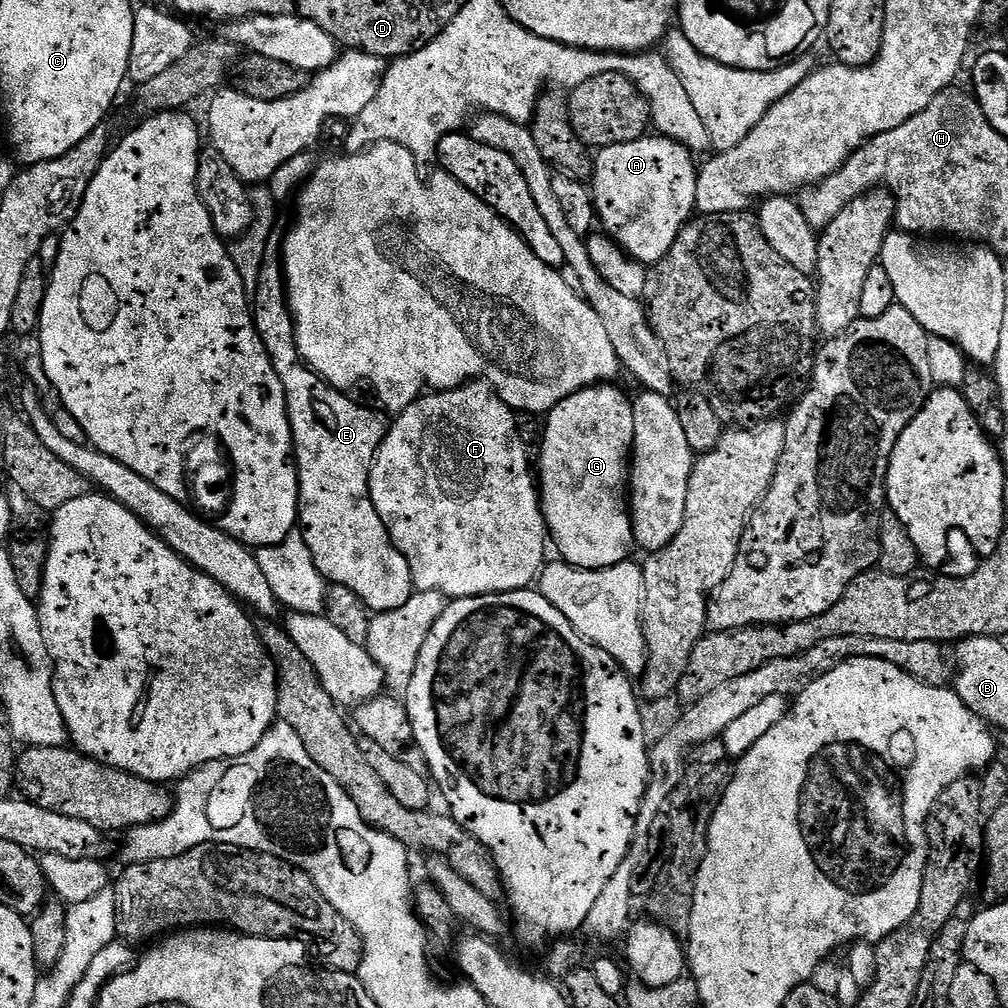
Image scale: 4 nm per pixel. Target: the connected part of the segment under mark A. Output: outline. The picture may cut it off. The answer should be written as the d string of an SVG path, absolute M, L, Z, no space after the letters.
M649 134L634 142L606 146L595 153L590 187L596 203L598 224L633 260L651 266L664 257L674 246L685 224L693 219L698 194L698 164L694 153L668 136Z

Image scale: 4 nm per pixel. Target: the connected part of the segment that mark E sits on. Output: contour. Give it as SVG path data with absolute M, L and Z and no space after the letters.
M270 246L266 250L266 258L262 262L262 274L258 274L258 290L256 295L251 297L250 303L252 320L262 338L262 346L266 346L266 354L286 394L288 421L292 427L294 463L296 475L300 478L298 531L304 536L306 546L310 546L314 566L318 566L318 570L324 575L328 584L346 586L346 590L354 590L354 594L362 598L369 612L375 614L398 610L398 606L406 606L406 602L414 591L412 571L408 565L408 559L394 546L382 518L378 518L378 510L374 510L374 502L370 498L368 485L372 463L390 427L389 413L384 410L375 412L372 408L363 408L362 405L355 404L348 397L351 395L326 383L301 358L296 345L292 314L288 311L282 252L279 247Z

